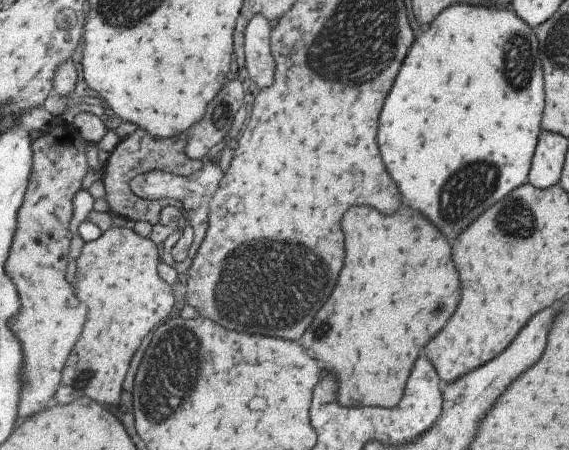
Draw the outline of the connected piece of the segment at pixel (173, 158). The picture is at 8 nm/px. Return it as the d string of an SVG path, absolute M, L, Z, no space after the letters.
M138 128L138 131L123 139L110 152L109 158L105 164L105 172L103 173L102 182L104 183L106 194L104 198L110 205L110 212L114 213L122 219L135 221L150 221L150 223L161 223L162 212L169 206L165 206L156 213L150 205L150 200L142 203L142 199L138 199L134 195L134 191L130 189L130 181L144 173L144 171L152 171L152 169L165 169L166 171L174 171L178 175L190 176L194 173L202 171L205 164L203 160L195 160L186 153L186 145L188 145L187 132L174 135L172 137L154 137L150 135L146 129Z

